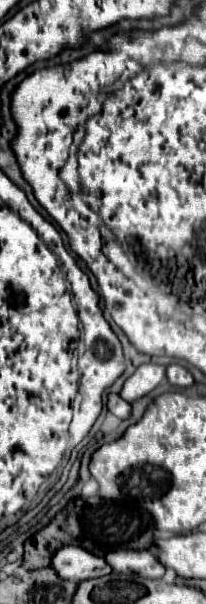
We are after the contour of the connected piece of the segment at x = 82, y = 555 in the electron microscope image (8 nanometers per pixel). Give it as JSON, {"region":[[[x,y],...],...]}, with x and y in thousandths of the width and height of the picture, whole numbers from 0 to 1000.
{"region":[[[311,904],[252,924],[262,944],[282,944],[291,957],[330,957],[359,964],[408,964],[437,957],[485,957],[544,947],[524,930],[388,904]]]}

